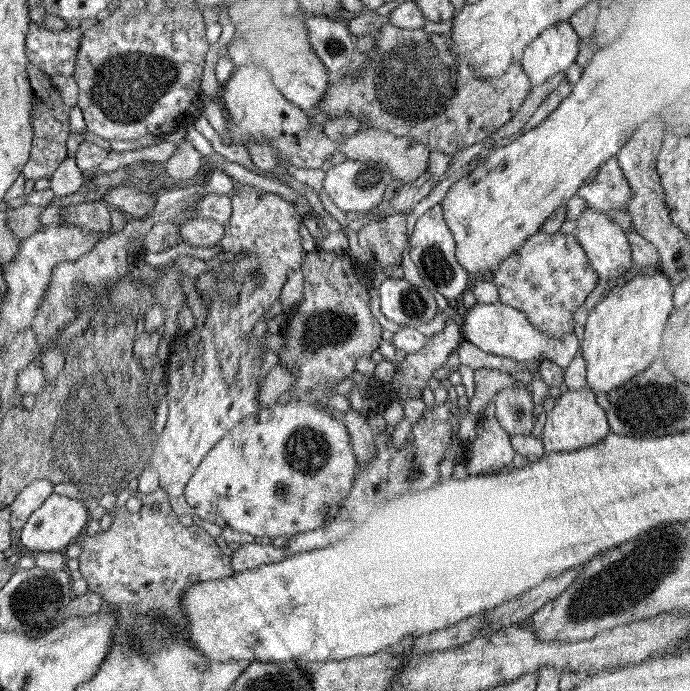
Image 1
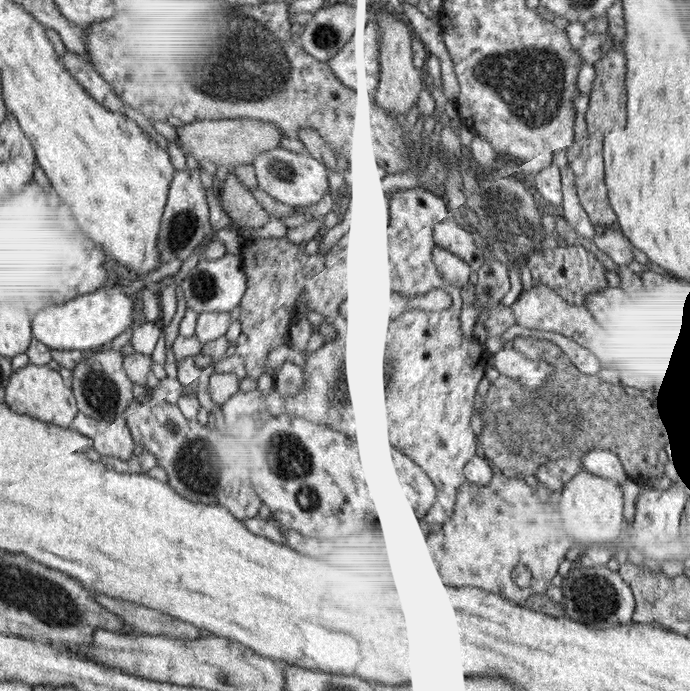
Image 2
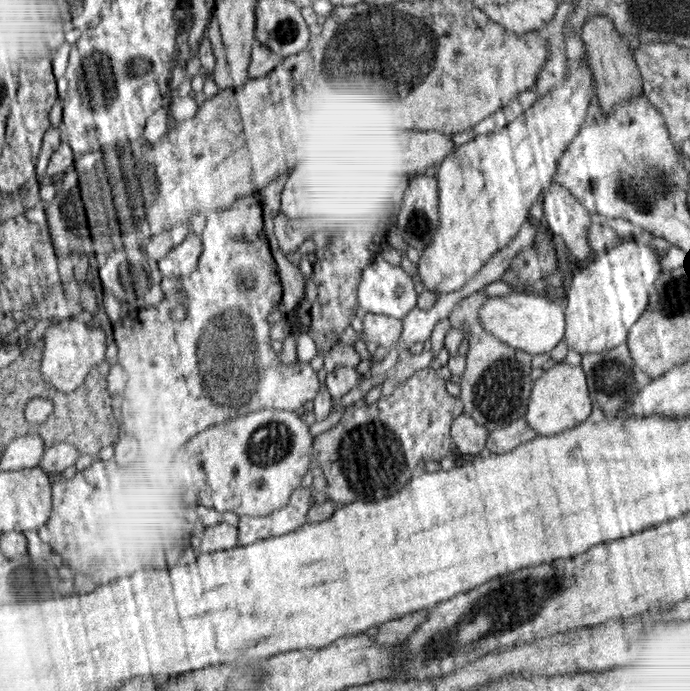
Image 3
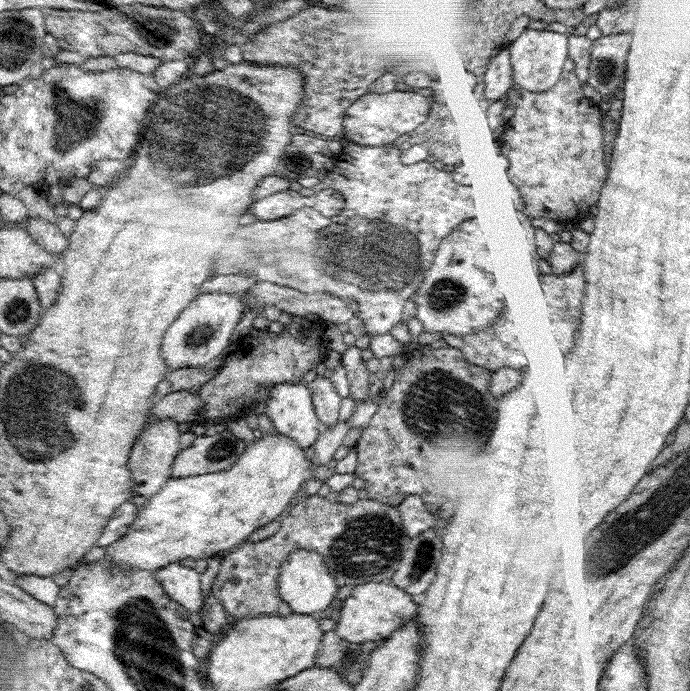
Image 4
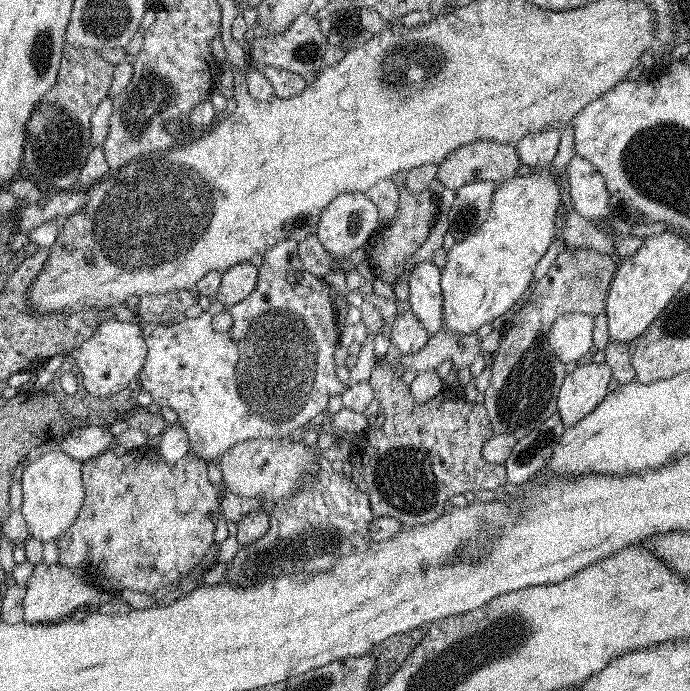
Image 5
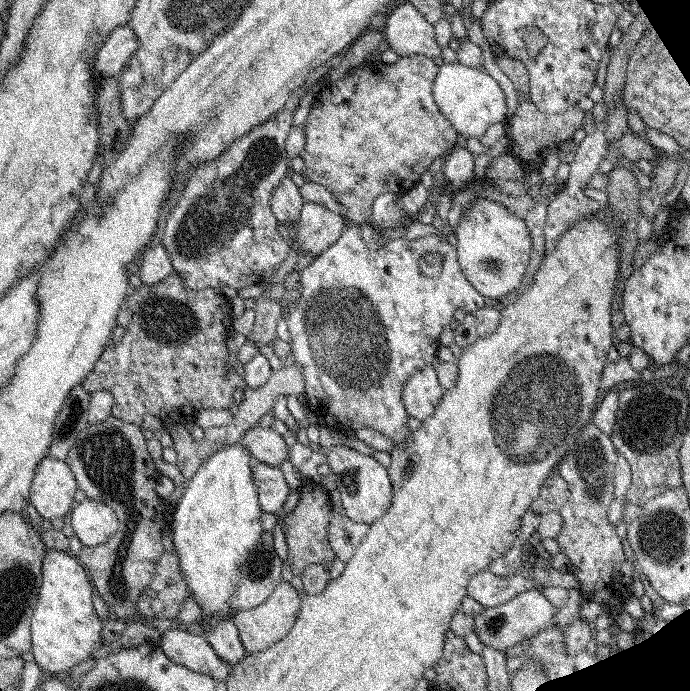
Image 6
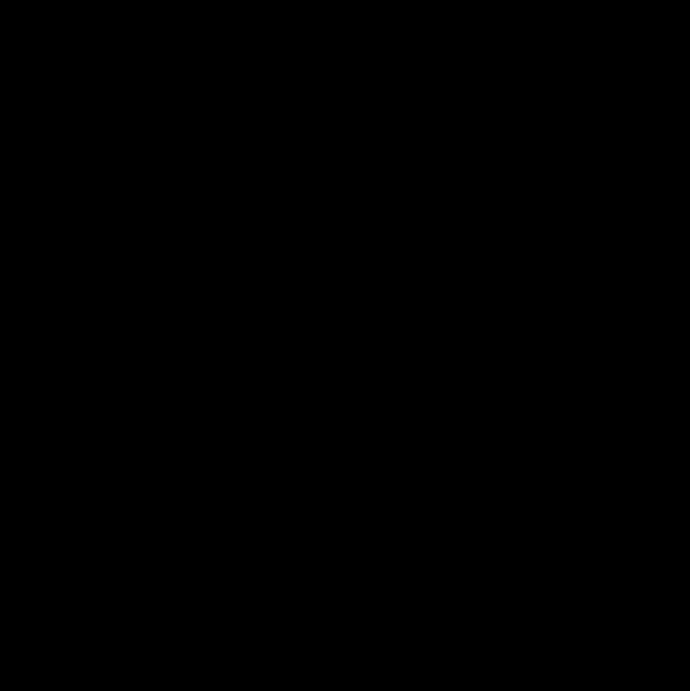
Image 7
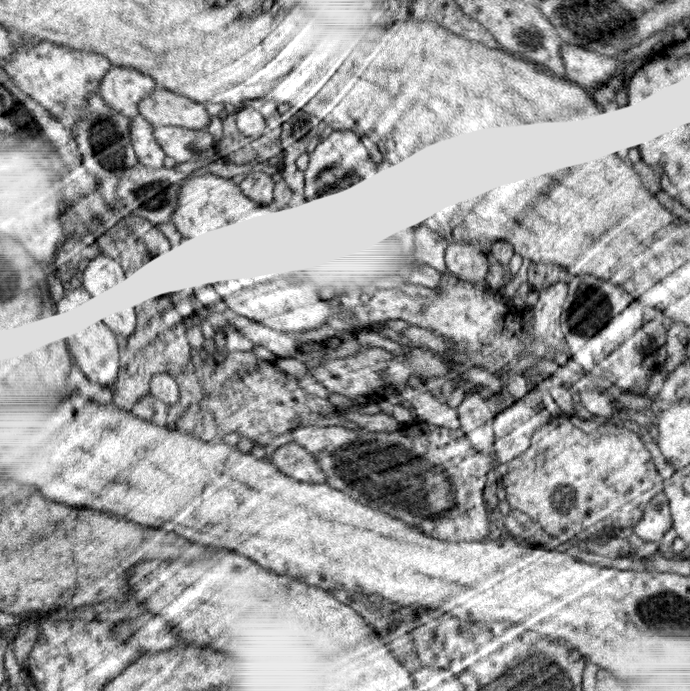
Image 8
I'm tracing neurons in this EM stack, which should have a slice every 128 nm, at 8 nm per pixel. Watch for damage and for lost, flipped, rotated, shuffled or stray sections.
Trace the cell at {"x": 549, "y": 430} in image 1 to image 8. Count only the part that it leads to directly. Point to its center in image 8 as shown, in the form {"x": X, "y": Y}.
{"x": 95, "y": 352}

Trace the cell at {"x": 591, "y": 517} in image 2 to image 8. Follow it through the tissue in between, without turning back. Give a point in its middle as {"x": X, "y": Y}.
{"x": 686, "y": 434}

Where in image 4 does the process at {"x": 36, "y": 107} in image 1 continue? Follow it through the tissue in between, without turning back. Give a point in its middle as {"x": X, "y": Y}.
{"x": 160, "y": 34}

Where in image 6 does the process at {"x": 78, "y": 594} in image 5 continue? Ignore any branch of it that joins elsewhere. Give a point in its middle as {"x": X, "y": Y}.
{"x": 406, "y": 32}

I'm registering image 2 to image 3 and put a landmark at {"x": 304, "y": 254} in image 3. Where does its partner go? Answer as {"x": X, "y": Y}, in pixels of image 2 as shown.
{"x": 304, "y": 245}

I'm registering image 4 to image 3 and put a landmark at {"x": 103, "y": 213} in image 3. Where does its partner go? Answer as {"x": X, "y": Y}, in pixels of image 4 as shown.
{"x": 227, "y": 130}

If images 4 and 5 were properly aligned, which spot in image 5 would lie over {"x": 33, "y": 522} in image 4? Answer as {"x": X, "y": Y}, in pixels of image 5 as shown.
{"x": 548, "y": 47}

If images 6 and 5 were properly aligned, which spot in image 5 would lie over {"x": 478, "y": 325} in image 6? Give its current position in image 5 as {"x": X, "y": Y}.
{"x": 162, "y": 310}

